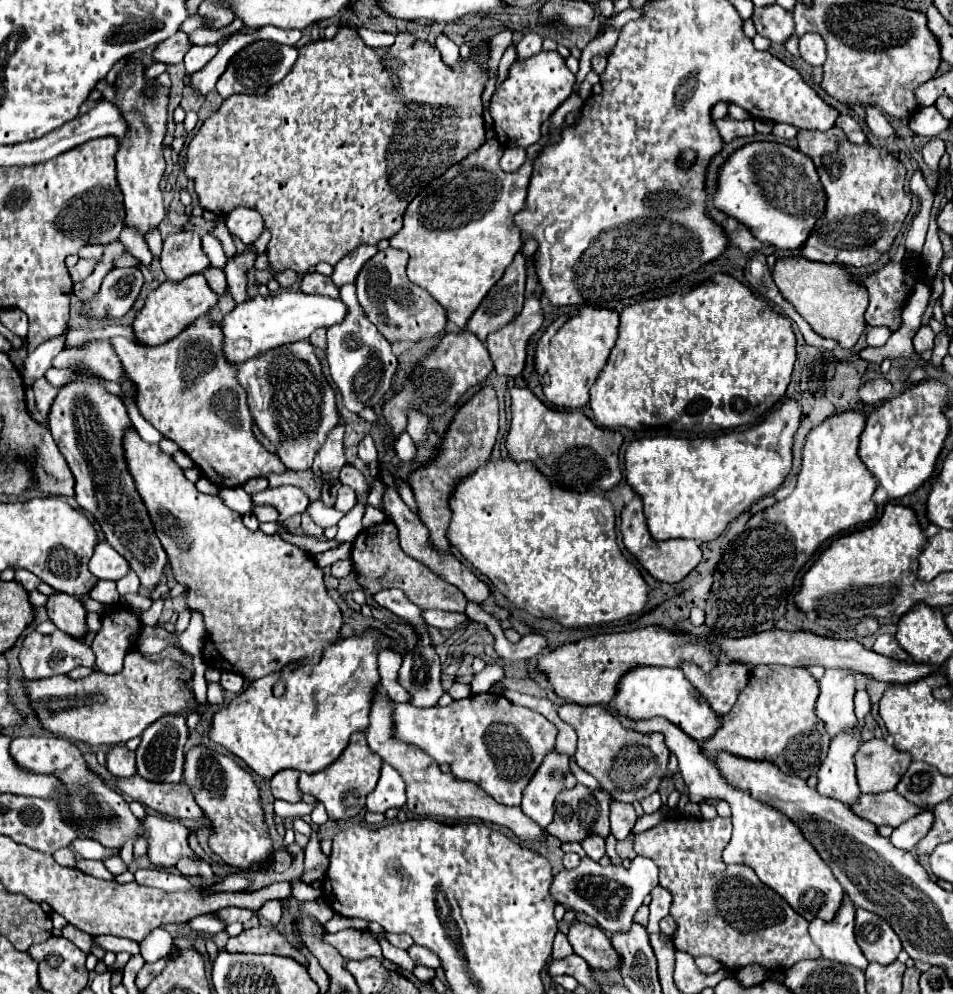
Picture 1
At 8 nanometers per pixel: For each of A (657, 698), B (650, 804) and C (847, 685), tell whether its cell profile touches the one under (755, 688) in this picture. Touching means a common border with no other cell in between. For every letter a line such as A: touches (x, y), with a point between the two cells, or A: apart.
A: touches (714, 732)
B: apart
C: touches (817, 715)

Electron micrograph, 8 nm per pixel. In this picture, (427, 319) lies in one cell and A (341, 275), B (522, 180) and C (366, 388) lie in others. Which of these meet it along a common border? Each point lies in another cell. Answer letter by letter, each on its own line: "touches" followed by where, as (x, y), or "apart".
A: touches (362, 267)
B: touches (419, 285)
C: touches (368, 317)

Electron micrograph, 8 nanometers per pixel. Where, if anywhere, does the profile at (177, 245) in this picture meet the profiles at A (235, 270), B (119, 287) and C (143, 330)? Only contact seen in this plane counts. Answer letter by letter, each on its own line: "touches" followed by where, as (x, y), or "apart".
A: apart
B: apart
C: touches (184, 278)

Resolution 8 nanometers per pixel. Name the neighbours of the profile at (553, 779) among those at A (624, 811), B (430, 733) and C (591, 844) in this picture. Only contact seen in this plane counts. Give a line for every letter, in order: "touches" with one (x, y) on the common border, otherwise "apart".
A: apart
B: touches (533, 775)
C: apart

